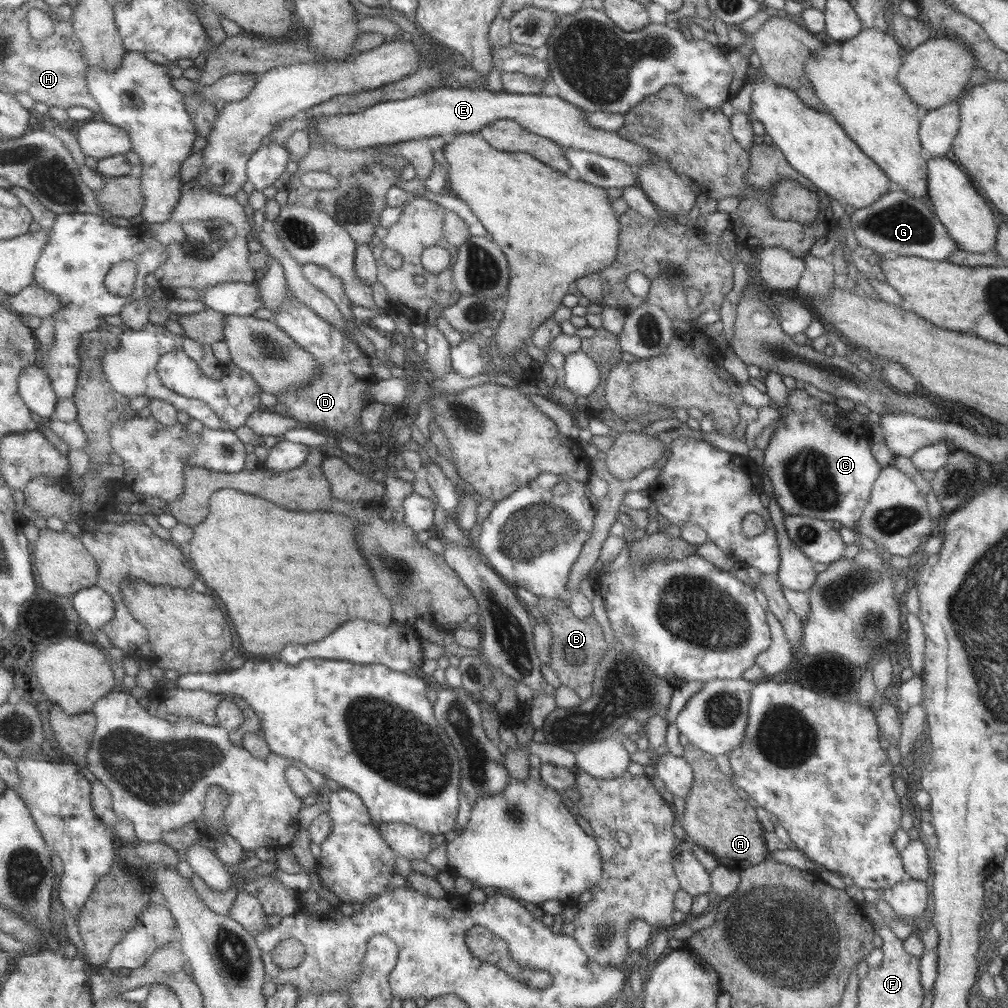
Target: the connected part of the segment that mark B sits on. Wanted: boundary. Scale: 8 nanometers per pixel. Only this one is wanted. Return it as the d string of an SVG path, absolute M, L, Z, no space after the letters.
M538 597L539 604L531 608L531 614L536 622L547 622L553 630L555 640L551 654L552 670L559 677L562 685L573 688L583 700L591 696L591 682L593 682L595 666L605 656L609 646L603 638L601 627L593 616L577 617L563 599L565 597Z

